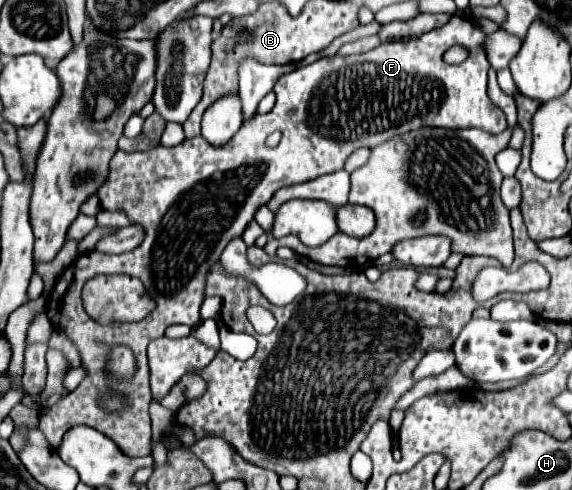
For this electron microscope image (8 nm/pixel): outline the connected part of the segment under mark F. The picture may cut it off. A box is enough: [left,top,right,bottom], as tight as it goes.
[40,16,506,456]

